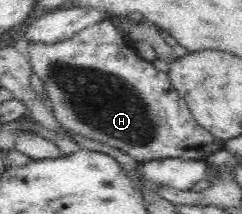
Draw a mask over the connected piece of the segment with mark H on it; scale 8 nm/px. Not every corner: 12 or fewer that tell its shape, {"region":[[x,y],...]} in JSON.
{"region":[[110,17],[28,42],[58,123],[141,163],[222,149]]}

